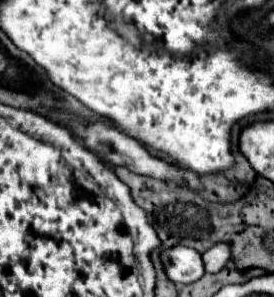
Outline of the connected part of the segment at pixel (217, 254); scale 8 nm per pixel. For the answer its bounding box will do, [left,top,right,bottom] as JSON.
[203,243,231,273]

